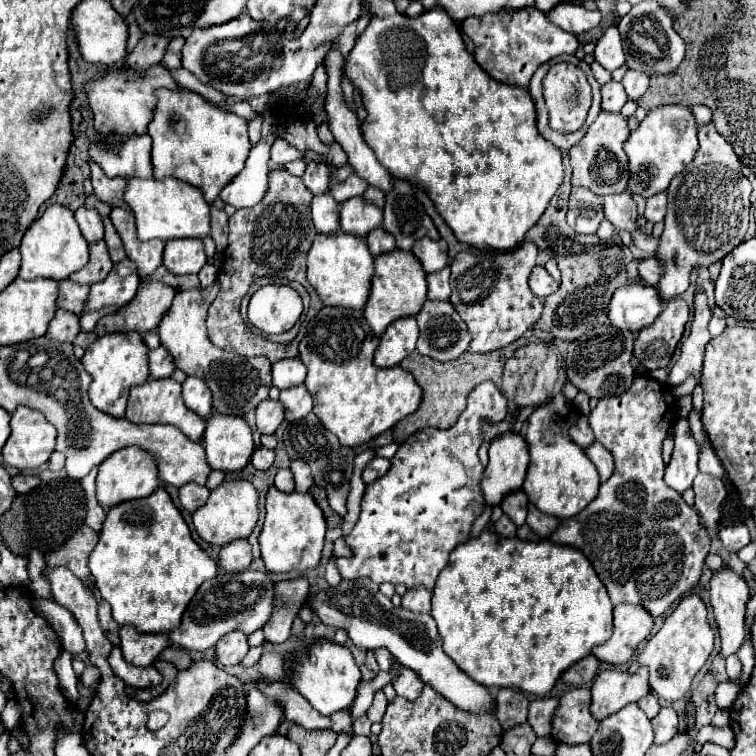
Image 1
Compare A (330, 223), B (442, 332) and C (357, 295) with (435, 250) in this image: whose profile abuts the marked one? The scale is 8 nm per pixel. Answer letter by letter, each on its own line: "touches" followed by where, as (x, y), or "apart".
A: apart
B: apart
C: apart

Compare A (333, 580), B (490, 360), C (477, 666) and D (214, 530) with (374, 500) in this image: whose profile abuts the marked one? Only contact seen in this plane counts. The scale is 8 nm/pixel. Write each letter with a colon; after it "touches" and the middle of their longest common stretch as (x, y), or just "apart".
A: touches (337, 569)
B: touches (462, 411)
C: touches (448, 561)
D: apart

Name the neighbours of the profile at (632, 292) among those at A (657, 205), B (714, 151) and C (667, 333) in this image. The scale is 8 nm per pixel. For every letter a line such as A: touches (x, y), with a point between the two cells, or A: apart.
A: apart
B: touches (658, 295)
C: touches (653, 322)

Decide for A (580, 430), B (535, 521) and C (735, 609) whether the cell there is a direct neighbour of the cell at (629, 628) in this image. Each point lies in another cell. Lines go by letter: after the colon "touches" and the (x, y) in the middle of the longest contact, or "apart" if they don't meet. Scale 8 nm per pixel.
A: apart
B: apart
C: apart

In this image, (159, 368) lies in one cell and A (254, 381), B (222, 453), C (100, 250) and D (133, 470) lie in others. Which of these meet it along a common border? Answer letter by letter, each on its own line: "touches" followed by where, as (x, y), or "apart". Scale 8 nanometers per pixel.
A: touches (170, 354)
B: apart
C: apart
D: apart

